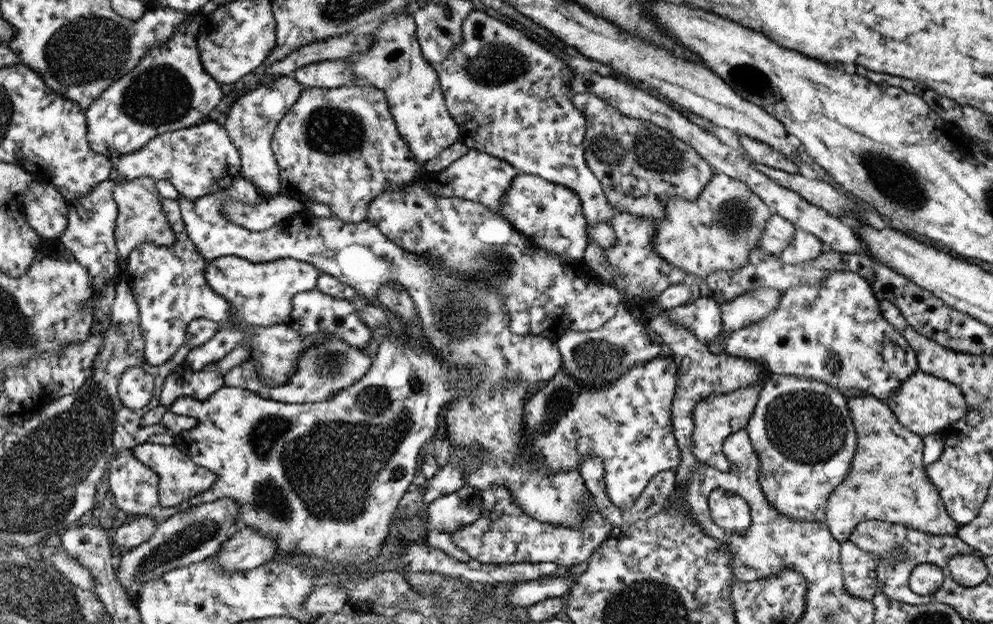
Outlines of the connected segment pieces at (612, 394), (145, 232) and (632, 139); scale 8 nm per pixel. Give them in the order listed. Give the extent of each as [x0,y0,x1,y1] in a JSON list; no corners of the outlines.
[[523,354,682,509],[114,175,176,266],[572,92,716,218]]

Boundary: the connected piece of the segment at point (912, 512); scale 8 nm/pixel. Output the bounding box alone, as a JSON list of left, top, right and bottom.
[826,395,961,543]

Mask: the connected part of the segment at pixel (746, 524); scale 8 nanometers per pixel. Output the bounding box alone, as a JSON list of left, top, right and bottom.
[709,490,752,534]

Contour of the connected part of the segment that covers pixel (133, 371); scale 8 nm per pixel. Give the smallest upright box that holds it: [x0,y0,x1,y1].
[119,368,154,405]

